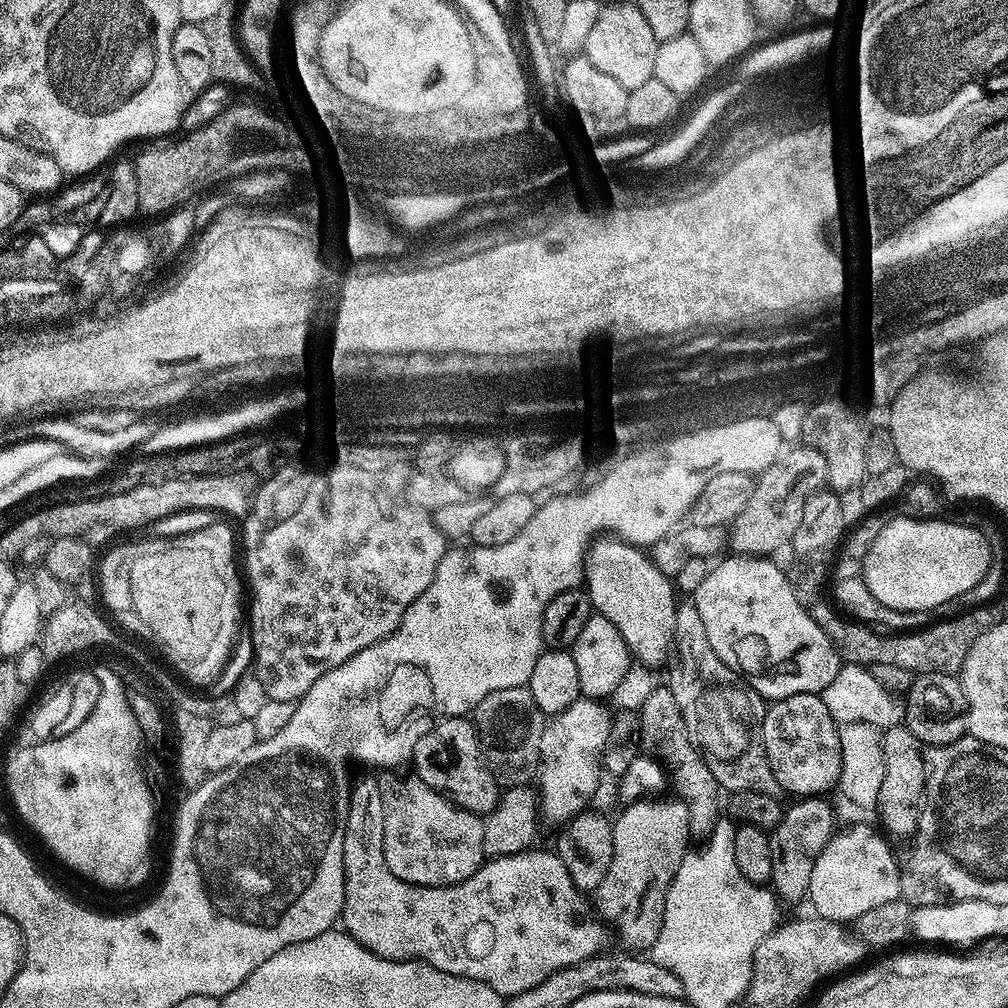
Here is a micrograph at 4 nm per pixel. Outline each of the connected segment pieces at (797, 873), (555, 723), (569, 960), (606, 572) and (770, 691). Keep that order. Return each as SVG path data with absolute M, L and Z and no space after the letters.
M810 796L788 804L784 817L776 828L771 829L770 858L774 862L770 887L781 901L804 900L808 895L810 874L814 874L814 862L822 854L837 831L836 816L827 804L827 799Z
M581 698L575 704L562 711L559 715L549 719L542 734L540 750L540 767L538 769L538 783L541 797L541 809L548 817L558 816L561 820L572 819L577 813L585 811L588 800L593 796L600 776L603 773L604 752L606 742L609 741L613 715L603 701Z
M374 775L364 776L352 788L352 793L346 796L348 802L348 817L344 827L342 838L342 862L344 863L344 910L342 913L342 928L348 935L353 936L363 948L369 948L376 956L387 960L423 960L424 963L442 970L446 974L465 976L471 980L482 982L490 986L501 998L520 995L526 991L534 990L540 983L546 982L551 975L567 968L575 968L583 965L586 960L601 955L608 944L608 932L605 921L594 911L589 897L581 892L578 886L570 878L570 870L557 856L555 851L536 852L529 850L510 854L509 856L497 856L481 864L480 869L470 878L466 878L461 884L447 884L444 888L423 888L417 884L407 884L399 880L386 866L386 854L384 853L384 811L382 810L382 790L379 779Z
M611 538L612 540L596 540L587 545L584 553L583 587L586 589L593 609L599 615L610 618L614 626L618 626L618 634L626 638L626 646L637 661L644 664L663 665L669 659L670 649L674 641L674 622L676 621L676 605L678 597L672 589L673 581L652 561L647 551L637 545L629 544L627 540Z
M725 555L716 562L721 564L713 563L713 568L701 578L694 597L702 626L706 626L706 638L710 638L710 646L714 646L714 654L718 654L718 658L722 658L726 666L735 668L741 677L756 676L754 690L768 702L794 694L820 694L834 681L842 665L840 654L830 638L798 602L790 576L774 561L775 559L762 556Z

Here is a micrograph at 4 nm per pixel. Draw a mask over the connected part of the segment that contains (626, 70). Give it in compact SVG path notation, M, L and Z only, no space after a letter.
M605 3L598 14L598 22L594 22L590 30L590 38L586 38L582 52L590 62L594 62L594 66L598 66L598 70L602 70L602 74L610 74L614 82L633 90L654 79L657 47L654 33L636 4Z

